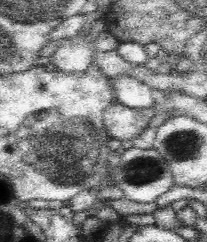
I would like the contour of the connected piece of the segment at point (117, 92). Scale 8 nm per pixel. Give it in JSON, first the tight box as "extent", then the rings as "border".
{"extent":[112,73,155,109],"border":[[[124,73],[119,74],[112,80],[112,88],[115,102],[128,106],[130,109],[150,108],[155,103],[152,98],[153,89],[149,88],[144,81]]]}

